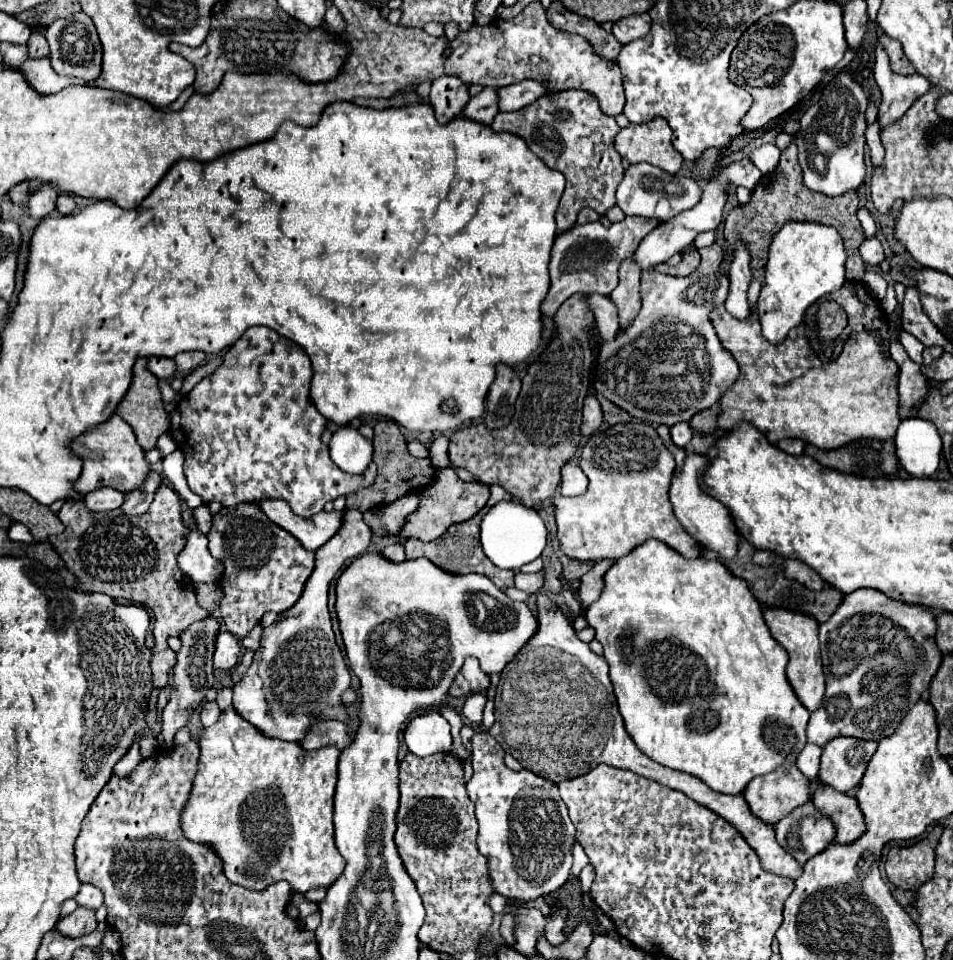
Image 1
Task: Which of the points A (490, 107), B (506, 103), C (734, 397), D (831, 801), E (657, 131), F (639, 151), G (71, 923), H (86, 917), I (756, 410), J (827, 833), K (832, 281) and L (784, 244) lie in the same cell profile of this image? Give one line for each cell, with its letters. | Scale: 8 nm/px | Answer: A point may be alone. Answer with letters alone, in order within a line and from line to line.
A
B
C I
D
E F
G H
J
K L

